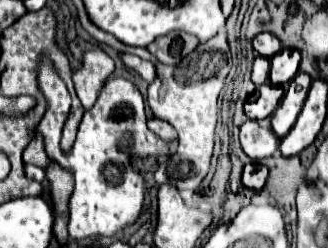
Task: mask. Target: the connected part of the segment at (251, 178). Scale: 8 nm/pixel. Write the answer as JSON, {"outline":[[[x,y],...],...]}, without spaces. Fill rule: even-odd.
{"outline":[[[248,163],[242,171],[242,183],[248,189],[262,189],[268,177],[268,169],[260,163]]]}

